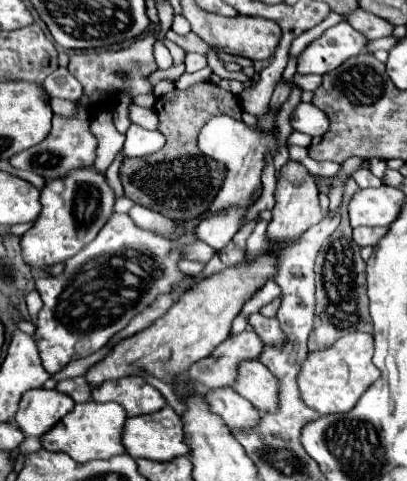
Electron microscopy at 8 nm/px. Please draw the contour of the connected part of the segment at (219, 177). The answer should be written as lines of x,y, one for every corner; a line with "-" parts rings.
201,81
185,91
171,91
157,97
153,109
159,115
159,131
163,131
167,143
161,153
155,153
153,157
139,157
121,163
119,177
125,195
137,205
159,211
169,219
197,219
201,211
209,209
223,185
223,165
199,155
197,135
205,121
215,115
227,113
233,119
241,119
239,99
215,83

